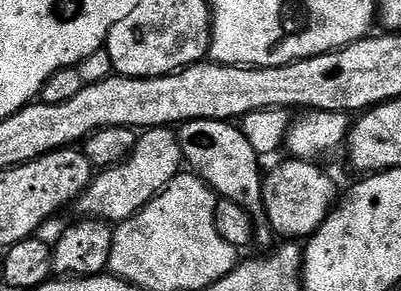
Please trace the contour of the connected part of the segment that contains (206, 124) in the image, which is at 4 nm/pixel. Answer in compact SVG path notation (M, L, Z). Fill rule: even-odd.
M196 119L183 121L177 135L183 162L201 177L221 200L231 201L244 209L255 225L253 244L262 248L259 250L269 250L275 244L276 235L267 224L266 208L262 202L264 168L262 169L258 162L261 161L260 155L252 147L252 143L248 143L241 128L228 121Z

